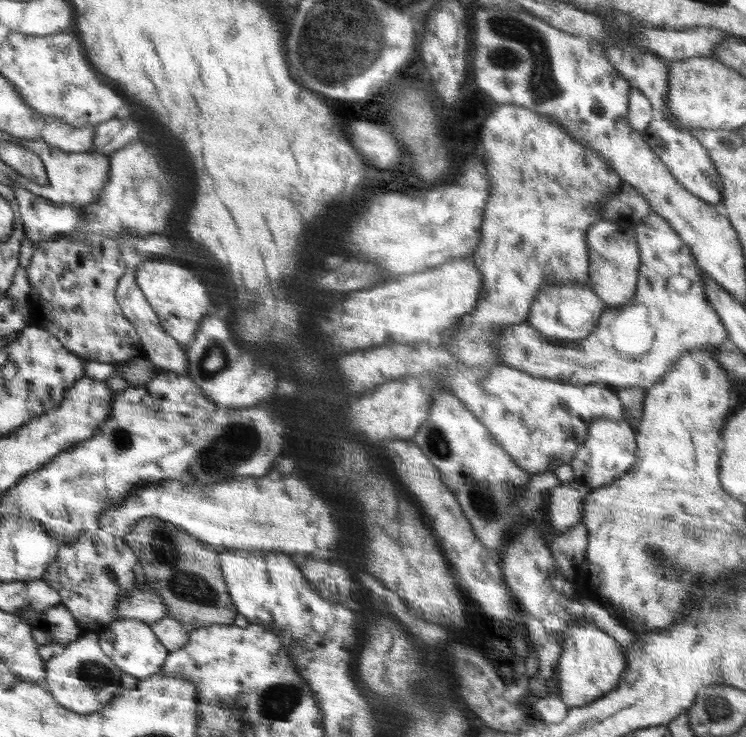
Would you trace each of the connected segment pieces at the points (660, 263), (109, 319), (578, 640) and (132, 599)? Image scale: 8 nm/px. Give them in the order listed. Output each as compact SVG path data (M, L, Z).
M650 212L649 215L638 225L634 226L635 230L635 240L636 246L640 251L640 260L641 265L639 268L639 276L637 278L637 287L635 290L635 303L644 304L646 308L648 308L648 326L650 326L650 330L652 330L652 334L654 334L654 340L648 344L648 348L644 348L644 352L642 354L630 354L632 350L630 350L630 346L622 352L622 350L618 350L616 348L616 338L612 338L612 348L614 348L614 354L610 354L610 352L606 352L606 328L604 328L604 316L607 314L603 314L594 329L594 332L590 333L590 336L584 337L582 339L576 339L574 342L567 342L566 344L557 344L557 342L551 342L550 339L546 340L546 337L543 334L536 330L533 326L528 325L526 322L522 324L512 324L509 326L503 326L501 328L501 332L497 334L497 337L494 341L492 341L492 347L496 350L496 354L498 354L498 360L501 361L501 364L507 366L508 368L512 368L512 370L520 370L520 372L524 372L524 374L531 375L532 377L536 378L548 378L550 380L556 380L556 382L560 383L568 383L573 385L587 385L587 384L600 384L612 387L617 389L619 387L628 387L628 386L642 386L642 387L650 387L654 386L654 384L660 381L660 378L663 378L666 373L669 372L669 367L674 363L680 356L683 356L688 351L702 348L702 347L716 347L721 345L727 338L727 332L724 328L722 322L720 322L720 317L717 315L717 312L714 310L714 307L710 304L709 298L705 293L704 283L703 283L703 276L701 275L701 268L695 263L695 260L692 258L692 254L688 245L678 236L678 233L669 225L669 222L662 218L659 214L654 212Z
M91 234L90 236L60 236L54 241L42 241L34 249L30 264L27 266L27 277L31 285L31 290L27 294L27 306L34 314L35 322L38 326L43 327L44 330L49 331L52 335L60 340L60 343L67 350L72 352L76 356L80 356L84 360L92 360L96 362L119 364L124 357L133 357L134 355L140 356L143 354L143 348L141 347L140 340L137 335L135 326L123 315L120 305L115 297L115 290L118 286L118 281L124 276L126 265L124 264L124 258L120 253L120 243L114 240L108 240L101 236Z
M588 619L574 621L566 631L563 651L557 662L559 697L569 709L587 705L617 688L626 667L625 654L619 642L616 642L610 634L600 630L594 623L588 622Z
M145 583L137 584L131 594L121 596L117 604L117 618L114 618L114 621L132 620L150 626L154 622L160 622L166 615L168 612L163 598Z

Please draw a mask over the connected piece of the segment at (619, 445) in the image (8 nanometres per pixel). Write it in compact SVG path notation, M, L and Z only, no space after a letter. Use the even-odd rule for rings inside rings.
M602 418L592 421L588 427L588 434L584 444L580 446L575 457L569 462L574 471L575 482L584 484L592 490L608 486L616 478L624 476L636 460L638 447L635 431L624 419L613 421Z

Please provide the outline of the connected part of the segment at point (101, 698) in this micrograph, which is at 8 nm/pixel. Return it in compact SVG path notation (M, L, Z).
M85 632L80 638L67 644L60 654L46 661L46 680L43 685L51 691L60 706L76 714L92 714L106 706L122 688L123 672L103 653L99 645L99 633Z

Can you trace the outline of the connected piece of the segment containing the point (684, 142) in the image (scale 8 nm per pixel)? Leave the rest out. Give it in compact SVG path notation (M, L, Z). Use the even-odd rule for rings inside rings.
M656 116L648 124L643 133L645 139L657 157L668 167L672 176L698 198L704 199L713 205L721 202L721 185L713 161L708 156L707 150L689 130L679 129L669 122Z

